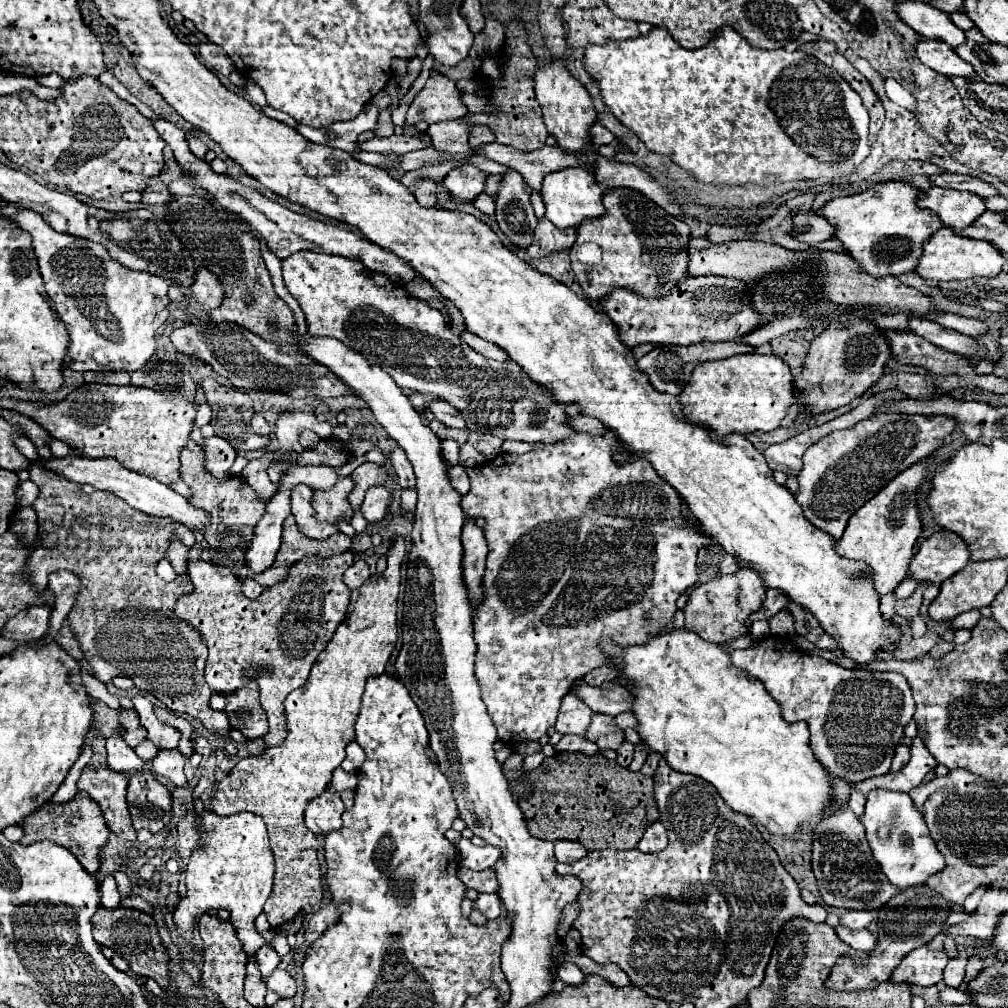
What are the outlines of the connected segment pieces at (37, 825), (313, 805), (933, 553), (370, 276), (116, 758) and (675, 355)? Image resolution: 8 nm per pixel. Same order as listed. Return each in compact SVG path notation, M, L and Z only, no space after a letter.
M78 792L66 804L54 804L54 802L44 804L34 814L26 816L22 826L26 832L22 838L22 844L32 844L38 840L50 838L50 840L62 844L64 848L68 848L78 858L78 862L82 864L82 868L88 874L94 876L100 870L100 852L106 846L106 842L110 840L110 830L104 824L102 812L98 812L98 804L94 804L94 800L90 800L90 796L86 796L86 792Z
M326 786L326 790L320 796L308 802L304 820L316 836L322 836L324 832L332 832L342 826L342 812L344 804L340 800L340 794L332 786Z
M938 530L928 540L924 540L914 554L908 574L916 582L940 586L944 580L960 572L970 562L970 554L958 536L952 532Z
M296 252L282 260L282 272L288 292L298 300L306 314L310 334L332 336L350 344L354 350L362 352L366 360L372 360L390 374L402 390L430 392L448 404L454 404L462 416L466 416L470 432L490 432L504 440L522 440L530 444L558 444L574 434L562 404L554 404L554 400L550 400L550 392L542 392L542 388L538 388L538 384L534 384L526 372L518 368L518 364L496 362L474 352L458 334L442 324L442 314L438 310L408 296L402 284L390 284L384 276L378 276L378 272L366 272L358 260L318 252Z
M120 734L112 736L106 740L106 750L108 750L108 766L116 772L134 772L144 766L144 762L136 756L136 752L122 740Z
M704 340L704 342L692 344L692 346L658 346L656 350L648 352L646 356L642 356L638 360L638 368L642 368L642 372L646 372L650 376L650 382L658 392L678 396L678 392L682 392L682 386L690 378L690 372L696 364L700 364L704 360L722 360L726 356L736 356L736 354L746 354L746 352L754 352L754 346L748 346L748 344L736 342L736 340L728 340L728 342Z

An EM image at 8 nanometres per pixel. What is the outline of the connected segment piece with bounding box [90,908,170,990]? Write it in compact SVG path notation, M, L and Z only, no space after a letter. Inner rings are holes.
M100 908L94 916L92 916L92 930L94 932L94 940L100 946L112 948L116 954L120 954L132 968L134 974L142 974L146 978L152 978L160 984L160 988L170 990L170 956L164 948L164 942L158 934L156 922L152 916L132 910L132 908L118 908L118 910L106 910Z

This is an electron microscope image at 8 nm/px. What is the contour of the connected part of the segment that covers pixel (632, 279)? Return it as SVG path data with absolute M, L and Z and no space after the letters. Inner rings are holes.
M628 188L608 190L604 194L604 206L606 206L606 216L602 216L600 220L586 220L578 228L578 238L574 242L574 248L570 250L576 282L580 284L584 296L592 302L594 308L600 308L598 302L604 300L616 288L638 292L644 298L664 298L666 294L670 294L672 286L688 278L690 226L684 220L670 216L664 208L656 206L640 192Z

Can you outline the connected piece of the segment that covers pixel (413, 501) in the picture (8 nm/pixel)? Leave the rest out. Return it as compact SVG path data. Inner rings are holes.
M403 489L401 492L401 512L414 511L417 504L417 491L415 489Z

